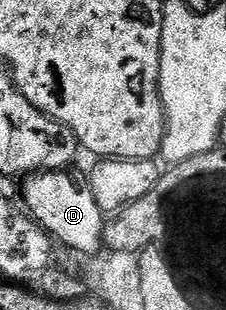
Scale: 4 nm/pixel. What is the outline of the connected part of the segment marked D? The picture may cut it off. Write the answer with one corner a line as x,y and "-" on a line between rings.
70,170
61,171
40,171
38,175
32,175
26,180
23,187
23,199
27,202
26,210
32,219
51,236
52,240
64,243
67,247
75,247
83,254
83,257
98,256
105,243
103,225
105,222
105,212
99,208
97,201
93,197
90,186
79,179
71,176

